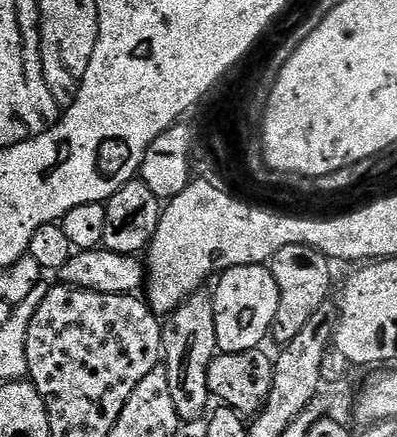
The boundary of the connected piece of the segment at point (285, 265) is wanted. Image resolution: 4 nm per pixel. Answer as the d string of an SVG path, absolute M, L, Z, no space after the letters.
M300 244L280 248L280 252L276 252L276 256L270 259L268 268L280 292L280 304L276 308L276 320L272 331L273 341L285 344L300 336L300 332L304 332L312 316L316 316L316 312L327 305L326 297L330 294L330 266L331 259L325 254Z

